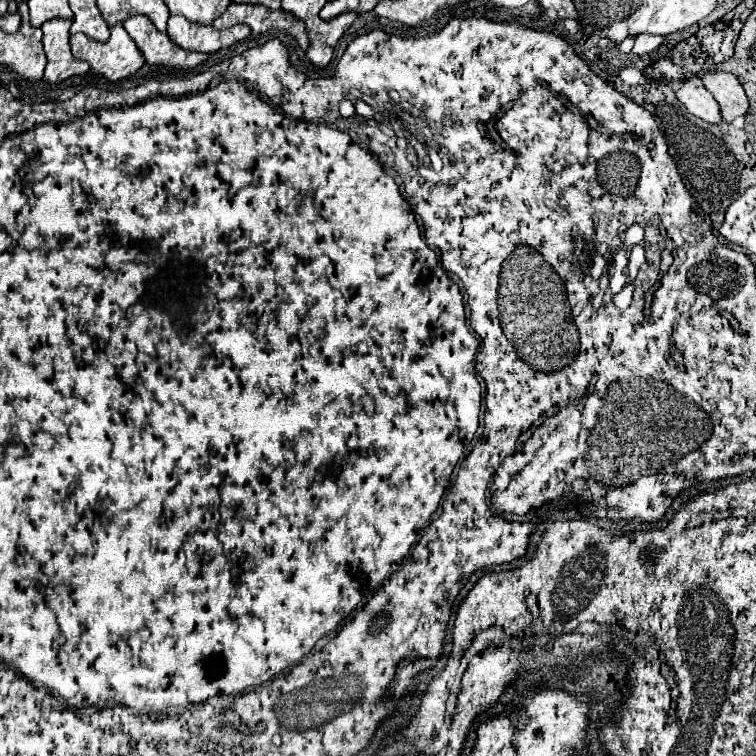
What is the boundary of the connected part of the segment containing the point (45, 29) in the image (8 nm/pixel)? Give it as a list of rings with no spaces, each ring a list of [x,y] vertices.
[[[48,20],[40,26],[42,30],[42,44],[48,58],[46,70],[44,70],[44,82],[58,84],[72,76],[87,73],[89,64],[74,60],[70,52],[70,20]]]

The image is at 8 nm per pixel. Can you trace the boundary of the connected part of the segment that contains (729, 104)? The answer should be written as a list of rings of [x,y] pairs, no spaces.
[[[710,70],[702,76],[702,82],[706,90],[714,96],[714,100],[720,104],[724,122],[732,122],[738,116],[746,116],[748,98],[736,76],[730,76],[728,72],[720,70]]]

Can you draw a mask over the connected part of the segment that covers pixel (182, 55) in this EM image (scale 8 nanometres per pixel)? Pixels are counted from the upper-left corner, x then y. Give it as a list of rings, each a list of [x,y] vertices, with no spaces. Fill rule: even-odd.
[[[134,16],[132,20],[124,22],[126,32],[142,52],[145,62],[158,64],[164,68],[194,68],[202,64],[208,54],[190,52],[176,46],[166,32],[156,32],[154,24],[146,16]]]

